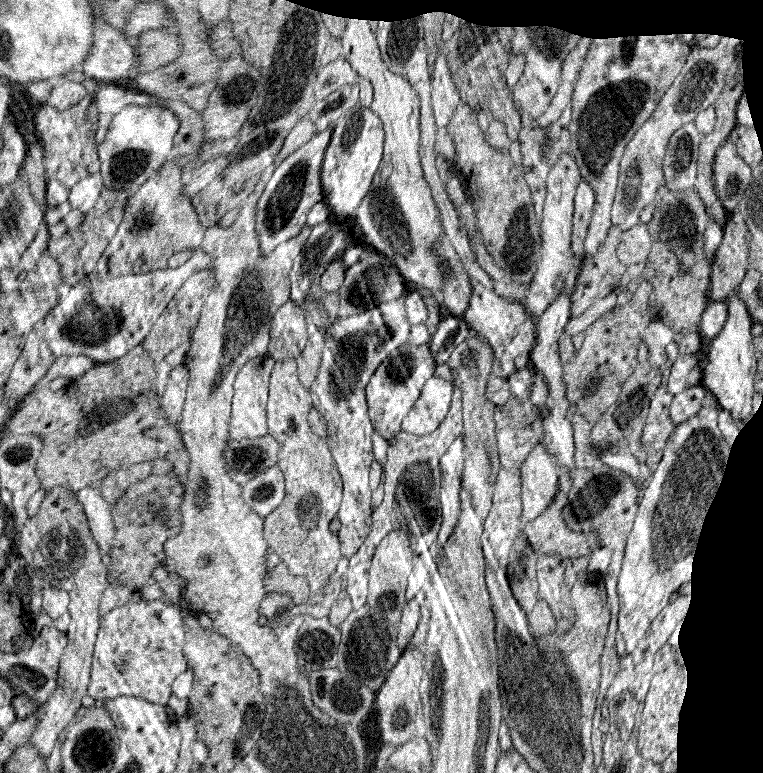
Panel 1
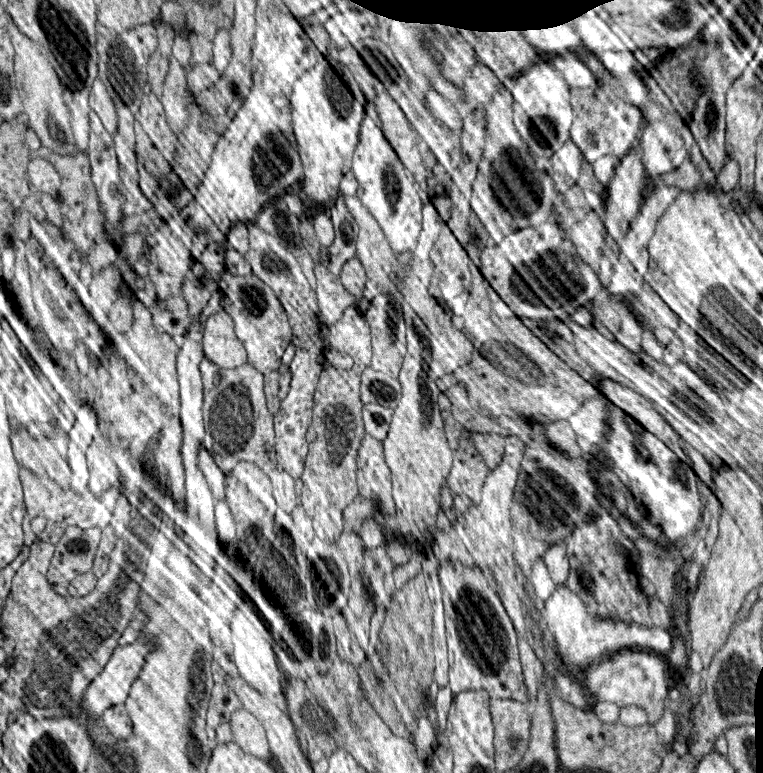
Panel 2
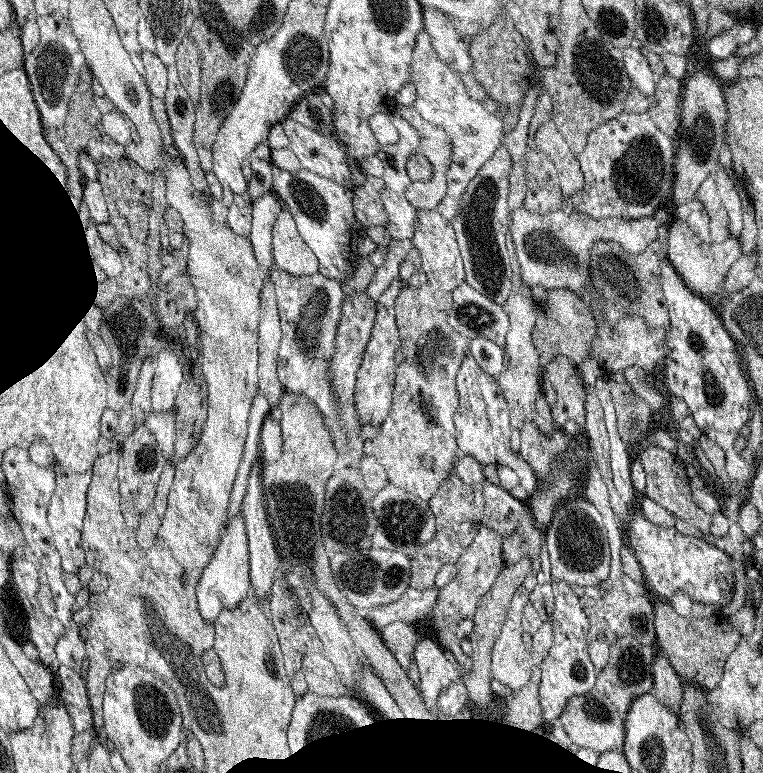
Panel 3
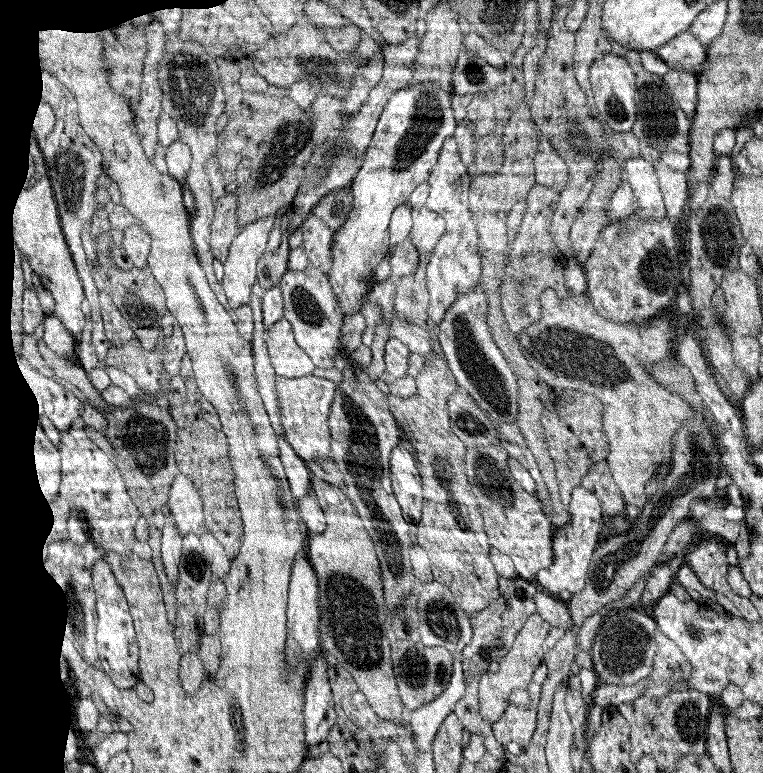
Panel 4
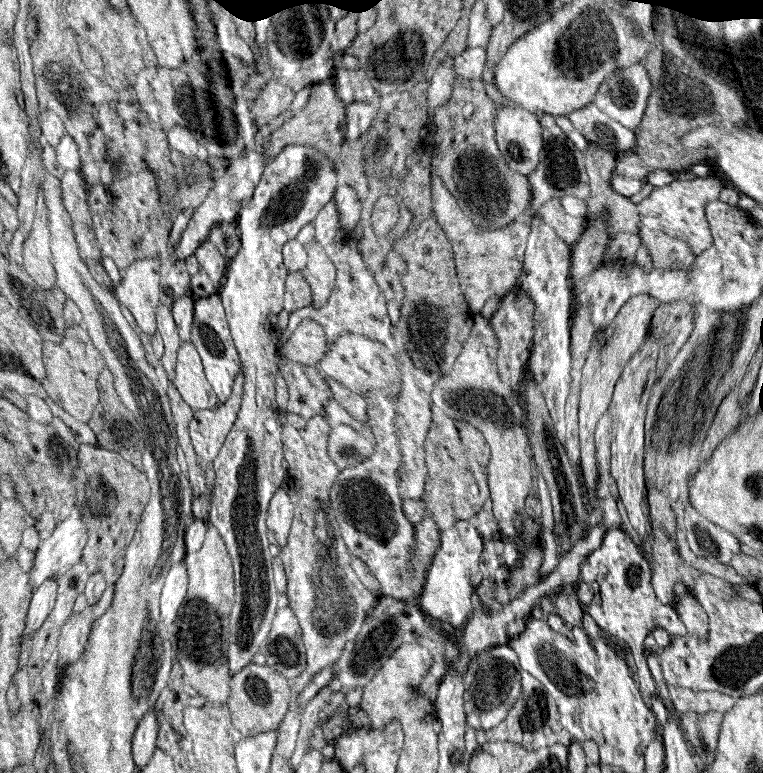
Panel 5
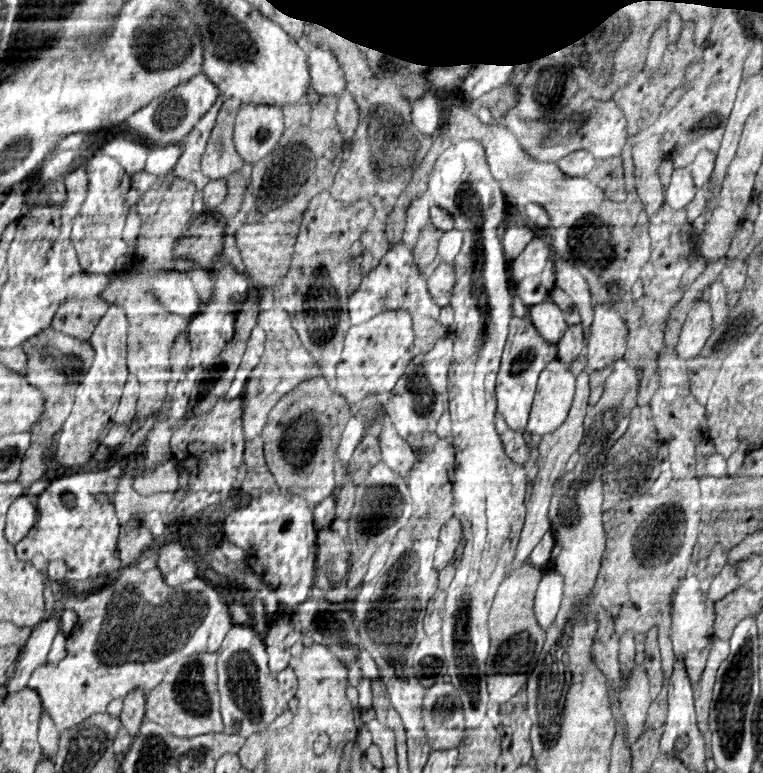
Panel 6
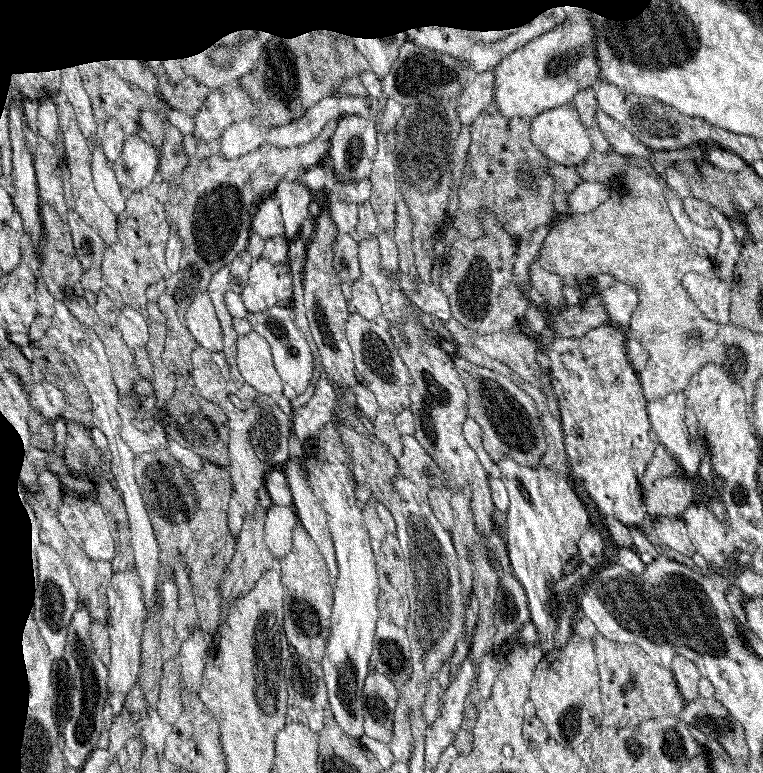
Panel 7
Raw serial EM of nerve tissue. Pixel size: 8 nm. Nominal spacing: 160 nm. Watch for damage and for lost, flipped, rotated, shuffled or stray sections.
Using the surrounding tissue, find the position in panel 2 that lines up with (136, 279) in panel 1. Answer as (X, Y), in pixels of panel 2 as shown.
(509, 243)

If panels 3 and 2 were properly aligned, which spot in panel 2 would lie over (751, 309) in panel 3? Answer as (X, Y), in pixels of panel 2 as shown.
(679, 396)

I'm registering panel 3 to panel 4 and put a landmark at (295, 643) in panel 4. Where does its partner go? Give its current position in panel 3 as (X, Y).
(232, 542)

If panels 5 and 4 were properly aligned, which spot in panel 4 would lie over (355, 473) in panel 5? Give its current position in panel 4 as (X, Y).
(469, 444)

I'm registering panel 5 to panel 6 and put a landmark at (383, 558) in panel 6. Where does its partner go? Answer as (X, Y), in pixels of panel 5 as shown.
(345, 551)

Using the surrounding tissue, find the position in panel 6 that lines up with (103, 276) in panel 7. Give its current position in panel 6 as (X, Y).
(718, 290)

